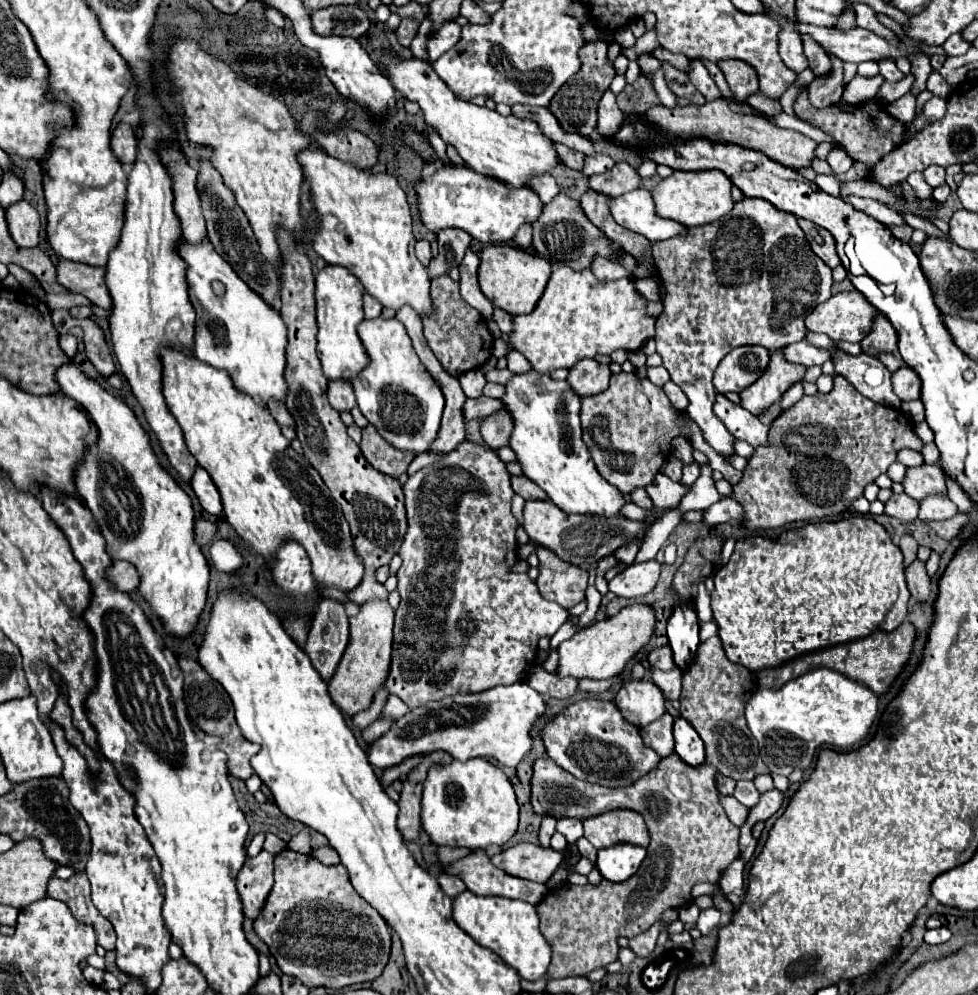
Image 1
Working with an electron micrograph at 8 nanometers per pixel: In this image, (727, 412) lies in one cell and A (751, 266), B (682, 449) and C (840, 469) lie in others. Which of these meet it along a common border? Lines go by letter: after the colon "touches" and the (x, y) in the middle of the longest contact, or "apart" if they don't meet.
A: touches (721, 420)
B: apart
C: touches (767, 438)

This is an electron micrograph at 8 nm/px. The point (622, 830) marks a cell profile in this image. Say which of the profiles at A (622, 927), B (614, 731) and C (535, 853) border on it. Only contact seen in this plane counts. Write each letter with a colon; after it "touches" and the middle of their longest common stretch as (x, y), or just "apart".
A: touches (631, 810)
B: apart
C: apart

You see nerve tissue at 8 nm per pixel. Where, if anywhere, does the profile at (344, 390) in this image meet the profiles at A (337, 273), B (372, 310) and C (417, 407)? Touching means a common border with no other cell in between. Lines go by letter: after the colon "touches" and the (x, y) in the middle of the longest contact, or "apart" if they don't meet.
A: touches (340, 379)
B: apart
C: touches (353, 393)

